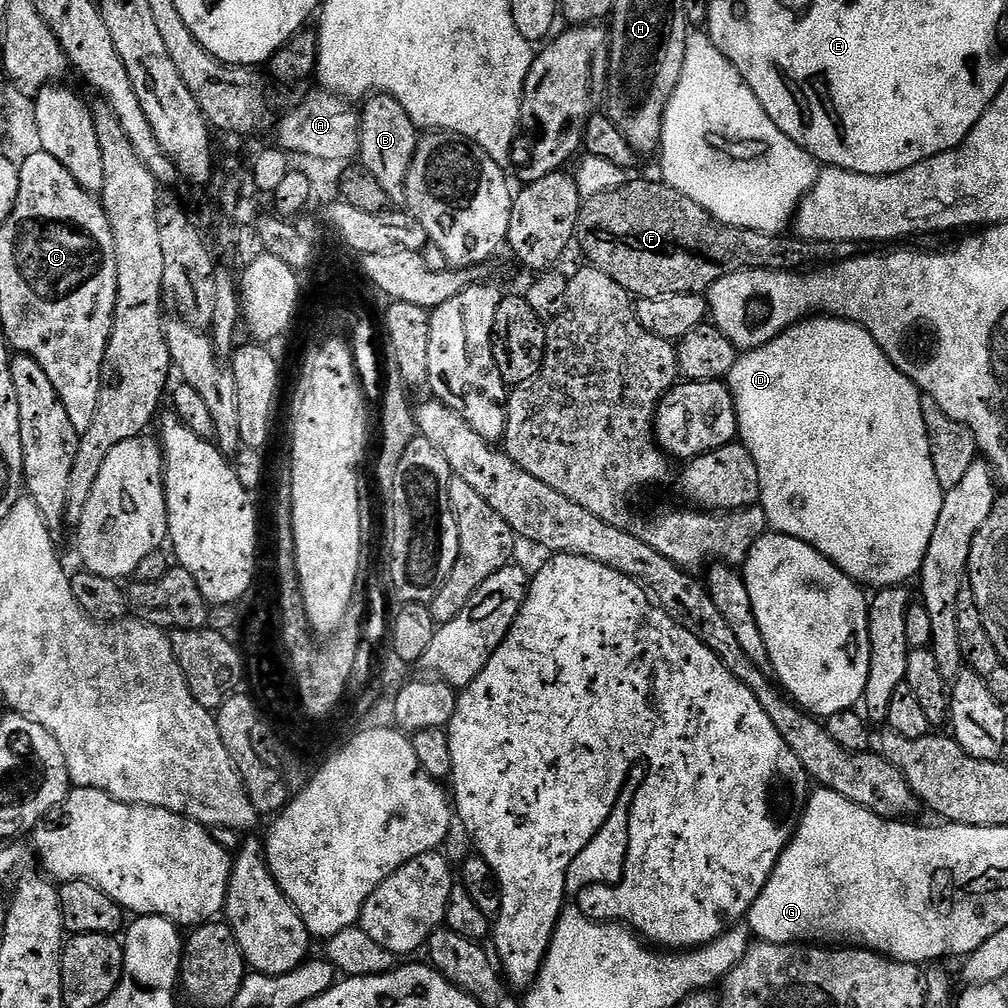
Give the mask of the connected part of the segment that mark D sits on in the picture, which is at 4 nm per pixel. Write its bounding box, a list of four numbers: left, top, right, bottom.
[726,318,945,590]

